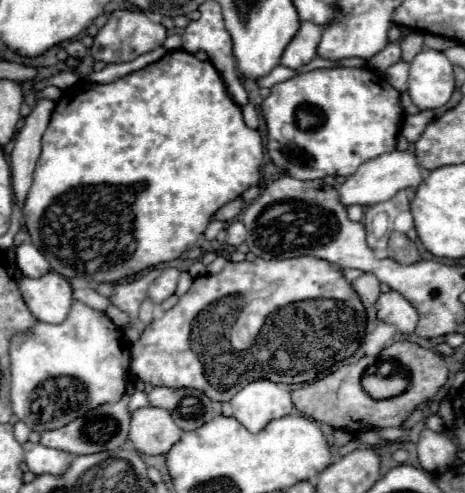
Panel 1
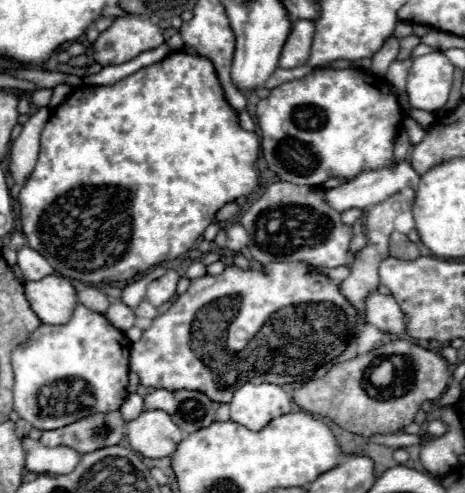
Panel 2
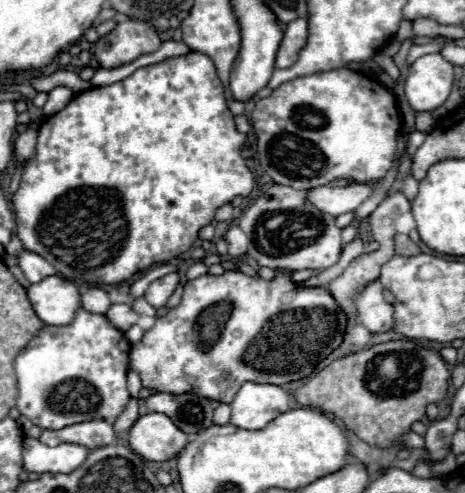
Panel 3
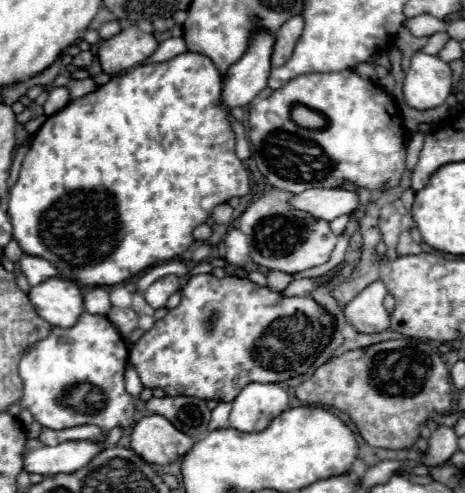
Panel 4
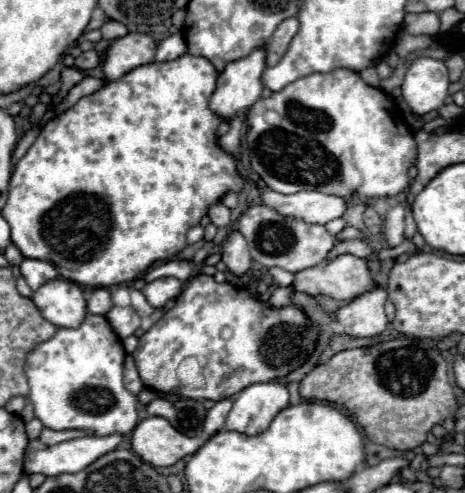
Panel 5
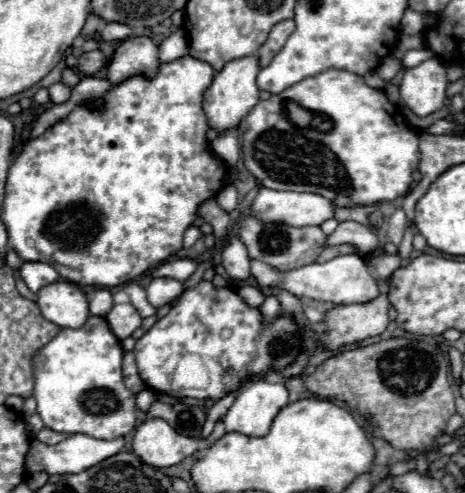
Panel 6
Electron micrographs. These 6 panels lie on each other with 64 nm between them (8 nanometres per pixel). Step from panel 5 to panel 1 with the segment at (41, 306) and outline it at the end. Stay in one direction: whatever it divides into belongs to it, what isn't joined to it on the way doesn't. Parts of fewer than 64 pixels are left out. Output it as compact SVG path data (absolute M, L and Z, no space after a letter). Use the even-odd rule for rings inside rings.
M48 272L40 278L20 276L18 286L28 310L40 322L58 324L72 306L70 282L56 272Z

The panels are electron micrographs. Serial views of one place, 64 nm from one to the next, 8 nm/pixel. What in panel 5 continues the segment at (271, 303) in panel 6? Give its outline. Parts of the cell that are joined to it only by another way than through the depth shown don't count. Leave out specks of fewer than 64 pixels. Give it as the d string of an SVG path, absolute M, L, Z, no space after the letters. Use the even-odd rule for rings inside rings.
M284 286L284 288L276 288L276 292L270 296L270 304L272 306L284 306L288 304L288 300L296 294L294 286Z

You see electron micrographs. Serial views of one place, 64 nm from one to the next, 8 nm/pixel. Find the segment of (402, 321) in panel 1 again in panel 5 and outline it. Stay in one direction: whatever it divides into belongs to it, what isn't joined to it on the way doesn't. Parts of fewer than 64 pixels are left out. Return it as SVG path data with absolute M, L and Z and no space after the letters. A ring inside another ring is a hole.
M374 286L374 290L364 292L354 298L346 306L342 306L338 314L338 322L346 328L348 336L378 336L386 330L388 318L384 314L384 302L388 294L382 286Z

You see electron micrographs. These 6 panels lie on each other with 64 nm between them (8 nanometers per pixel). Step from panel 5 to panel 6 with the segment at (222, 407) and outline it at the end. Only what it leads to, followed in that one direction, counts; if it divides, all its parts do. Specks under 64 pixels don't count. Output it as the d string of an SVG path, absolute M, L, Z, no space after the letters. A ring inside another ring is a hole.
M232 392L232 394L228 394L228 396L224 396L222 400L218 400L218 402L208 410L208 414L206 414L206 424L204 424L204 428L202 428L202 436L208 436L208 434L214 430L216 422L226 416L226 412L228 412L228 408L232 406L236 394L238 394L238 392Z

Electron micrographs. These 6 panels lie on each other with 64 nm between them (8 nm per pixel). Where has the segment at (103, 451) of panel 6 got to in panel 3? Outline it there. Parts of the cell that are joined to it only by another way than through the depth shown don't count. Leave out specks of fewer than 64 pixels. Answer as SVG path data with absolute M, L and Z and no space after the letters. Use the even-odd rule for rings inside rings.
M130 398L130 402L126 404L126 408L124 408L124 412L116 418L116 432L126 432L136 420L138 420L138 416L140 416L140 400L138 398ZM36 438L24 440L24 470L26 472L50 472L50 474L68 474L76 470L84 460L88 448L80 448L78 444L58 444L54 448L42 444Z

